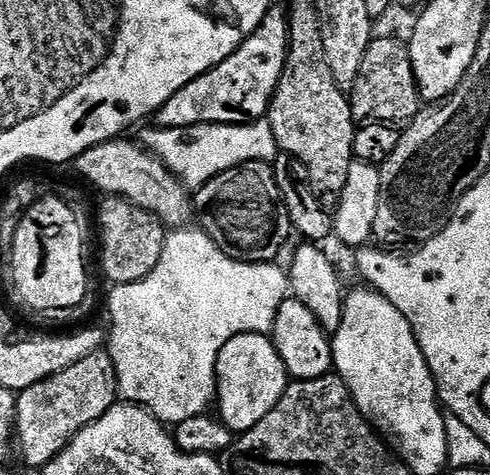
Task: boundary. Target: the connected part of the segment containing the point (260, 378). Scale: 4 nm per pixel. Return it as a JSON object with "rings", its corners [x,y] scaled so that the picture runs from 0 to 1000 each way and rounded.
{"rings":[[[490,703],[467,716],[449,737],[449,754],[441,762],[443,874],[471,912],[502,909],[539,872],[547,872],[571,846],[588,806],[584,764],[571,754],[557,714],[543,703]]]}

